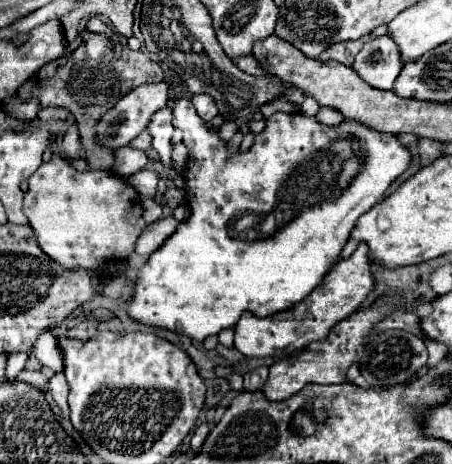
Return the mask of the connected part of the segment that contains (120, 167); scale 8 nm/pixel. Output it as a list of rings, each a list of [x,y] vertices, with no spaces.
[[[126,146],[126,148],[118,148],[116,156],[114,156],[114,166],[112,166],[112,172],[116,176],[132,176],[136,172],[140,172],[144,166],[148,164],[148,156],[144,154],[144,150],[136,150],[132,146]]]

